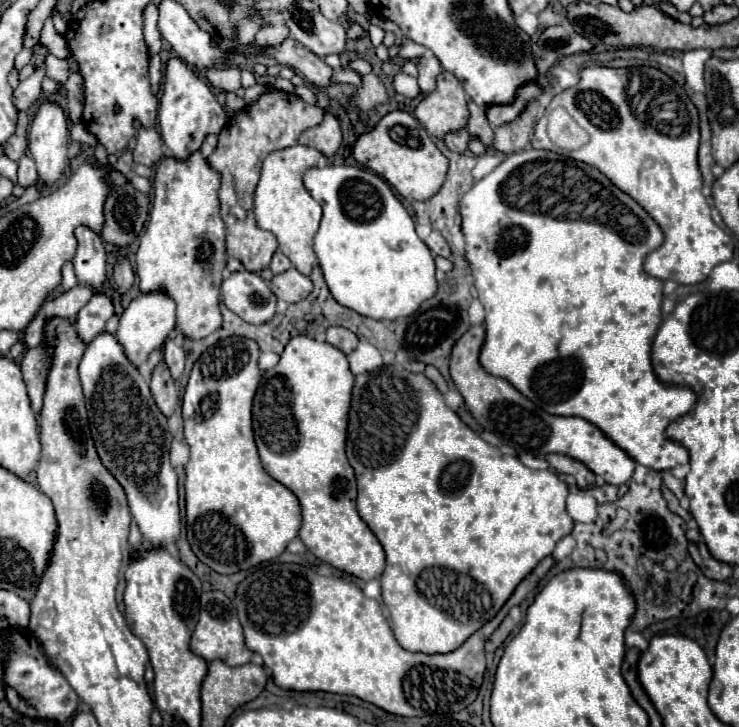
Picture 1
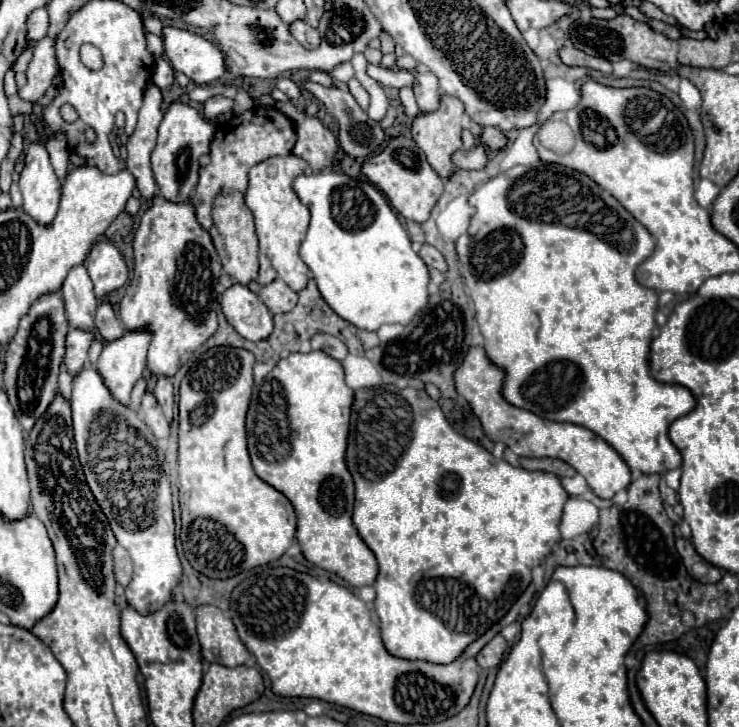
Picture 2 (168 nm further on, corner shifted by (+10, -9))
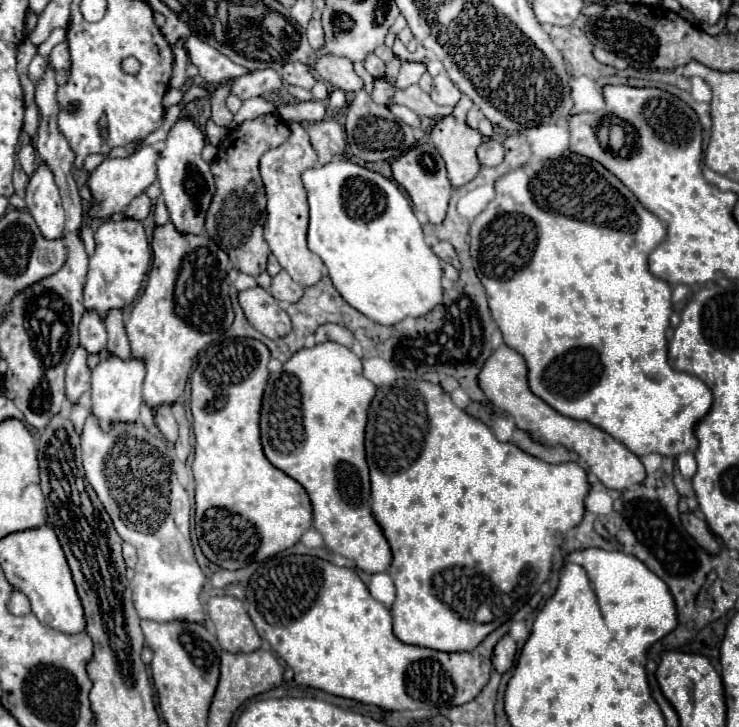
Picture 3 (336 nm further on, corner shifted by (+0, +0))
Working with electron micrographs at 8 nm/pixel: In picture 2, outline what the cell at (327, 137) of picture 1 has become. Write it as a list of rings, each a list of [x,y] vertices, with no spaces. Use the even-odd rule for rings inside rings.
[[[276,102],[276,108],[296,122],[298,142],[292,152],[304,158],[314,172],[330,166],[338,150],[338,140],[332,130],[328,130],[318,118],[304,116],[292,102]]]

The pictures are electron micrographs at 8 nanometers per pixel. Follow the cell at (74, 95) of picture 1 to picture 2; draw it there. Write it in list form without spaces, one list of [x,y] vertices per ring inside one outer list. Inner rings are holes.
[[[56,132],[54,140],[46,142],[46,150],[50,154],[50,162],[54,166],[54,172],[60,180],[64,180],[64,176],[68,174],[68,142],[66,142],[66,134],[64,132]]]

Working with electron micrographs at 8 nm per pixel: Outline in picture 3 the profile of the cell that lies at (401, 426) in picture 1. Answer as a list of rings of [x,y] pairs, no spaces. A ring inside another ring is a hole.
[[[396,381],[392,387],[378,389],[370,405],[370,427],[366,431],[366,459],[372,479],[372,515],[384,529],[384,535],[392,547],[392,567],[388,575],[396,585],[396,601],[392,605],[394,633],[402,643],[420,645],[436,651],[472,651],[484,641],[488,633],[510,621],[514,613],[528,603],[528,599],[550,577],[554,551],[562,545],[564,535],[584,519],[584,497],[590,491],[586,471],[576,463],[550,465],[520,451],[514,443],[502,443],[480,419],[470,417],[466,411],[454,405],[450,395],[440,387],[426,381]]]

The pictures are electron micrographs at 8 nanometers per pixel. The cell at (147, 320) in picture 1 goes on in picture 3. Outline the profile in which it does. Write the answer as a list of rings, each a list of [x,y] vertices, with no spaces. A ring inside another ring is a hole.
[[[106,357],[92,371],[92,391],[90,391],[90,411],[98,419],[100,429],[108,431],[116,423],[136,423],[142,405],[142,381],[144,363],[138,359],[112,359]]]

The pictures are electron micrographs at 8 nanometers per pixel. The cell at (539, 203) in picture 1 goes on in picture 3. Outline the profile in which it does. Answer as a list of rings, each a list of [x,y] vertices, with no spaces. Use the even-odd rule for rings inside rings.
[[[572,153],[570,157],[562,157],[562,159],[526,163],[524,167],[506,173],[496,181],[496,197],[470,225],[470,253],[472,253],[474,269],[488,293],[490,311],[496,325],[502,331],[504,343],[526,359],[530,389],[540,399],[546,399],[546,403],[554,407],[558,413],[578,421],[588,421],[590,425],[612,435],[616,441],[624,443],[638,457],[644,457],[648,453],[676,457],[686,451],[696,451],[698,439],[694,435],[694,429],[712,407],[712,391],[706,387],[702,379],[690,373],[674,371],[668,365],[666,329],[670,325],[670,313],[673,312],[670,303],[672,289],[664,279],[658,279],[648,271],[648,255],[664,239],[666,239],[666,225],[654,213],[644,209],[642,203],[632,195],[632,191],[626,185],[618,177],[614,177],[604,165],[588,157],[582,157],[578,153]]]

